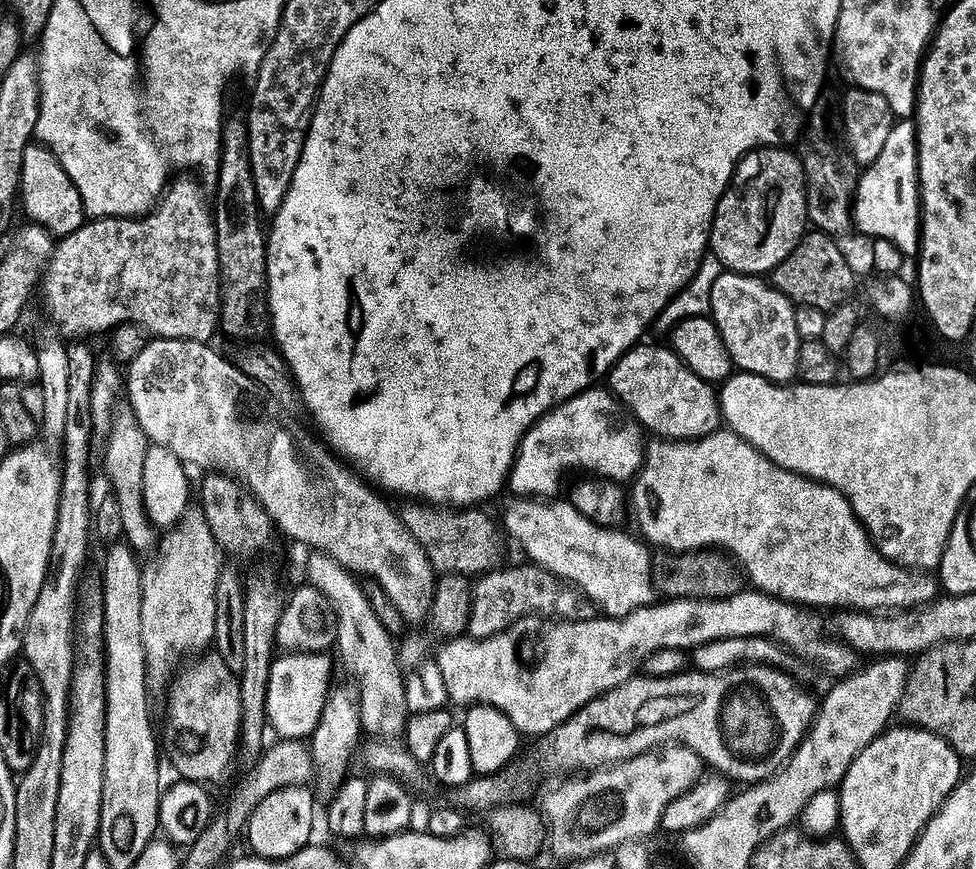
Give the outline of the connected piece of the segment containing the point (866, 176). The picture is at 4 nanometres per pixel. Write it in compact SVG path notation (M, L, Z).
M897 122L890 138L886 141L886 150L882 150L881 157L877 158L870 167L867 167L860 178L860 185L856 188L856 199L854 201L854 224L857 229L861 228L869 238L886 239L897 247L898 252L904 253L905 257L912 258L920 251L922 243L922 193L920 190L920 154L918 151L918 128L912 122Z

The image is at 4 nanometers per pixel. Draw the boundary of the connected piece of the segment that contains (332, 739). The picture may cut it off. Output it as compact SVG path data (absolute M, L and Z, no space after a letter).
M355 687L331 689L324 706L324 716L320 725L310 740L310 749L314 761L314 773L316 772L316 784L314 792L319 803L326 806L336 796L336 791L349 779L348 760L357 751L356 739L362 736L360 726L360 705L358 703L358 692Z

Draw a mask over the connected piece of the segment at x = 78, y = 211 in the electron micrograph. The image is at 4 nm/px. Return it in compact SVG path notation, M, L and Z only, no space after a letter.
M39 142L29 144L20 171L19 195L24 200L24 212L33 225L44 227L52 237L73 236L86 223L82 194L70 182L70 174L62 170L56 156Z

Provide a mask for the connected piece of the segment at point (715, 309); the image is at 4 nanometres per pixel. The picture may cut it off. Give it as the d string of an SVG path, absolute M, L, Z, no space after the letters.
M725 270L713 286L710 319L716 323L726 342L733 365L741 372L761 376L775 384L791 385L800 375L802 341L798 334L797 311L797 305L792 303L789 296L782 294L767 279L759 276L739 276L736 272Z

